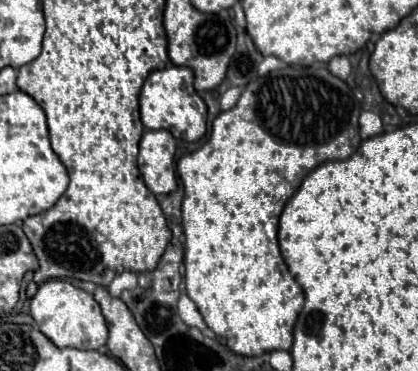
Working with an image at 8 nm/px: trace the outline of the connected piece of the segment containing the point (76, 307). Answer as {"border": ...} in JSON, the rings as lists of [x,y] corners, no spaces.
{"border":[[[48,279],[38,287],[38,293],[30,301],[30,315],[36,321],[38,329],[60,349],[98,349],[106,345],[108,327],[102,317],[102,311],[94,297],[84,289],[74,287],[62,279]]]}

